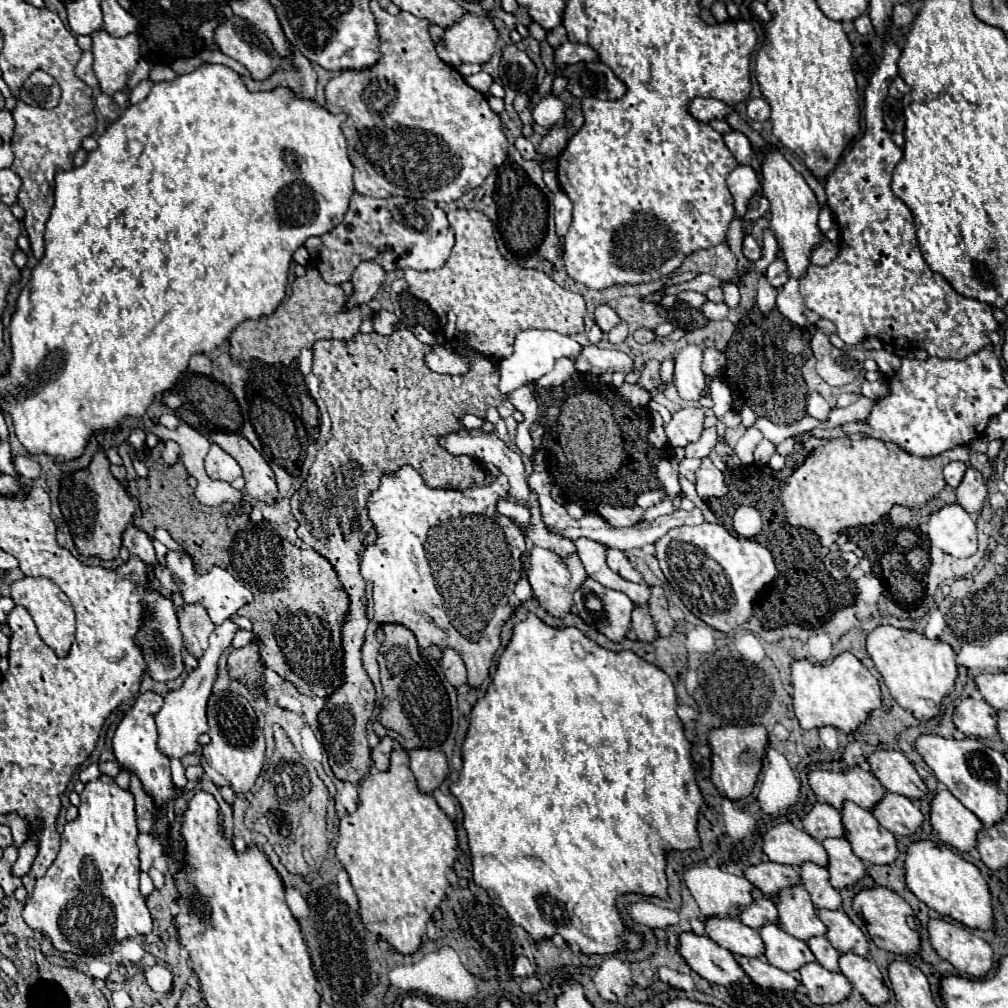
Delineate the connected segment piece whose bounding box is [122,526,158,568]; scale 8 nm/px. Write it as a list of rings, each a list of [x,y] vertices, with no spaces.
[[[130,526],[124,536],[122,536],[122,544],[128,548],[128,552],[132,556],[138,556],[148,568],[152,568],[158,560],[156,560],[156,554],[154,554],[154,546],[152,546],[152,540],[140,532],[138,528]]]

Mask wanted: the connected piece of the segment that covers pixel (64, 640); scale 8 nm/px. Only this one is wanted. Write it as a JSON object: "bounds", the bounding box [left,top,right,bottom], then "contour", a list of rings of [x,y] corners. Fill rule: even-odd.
{"bounds":[10,578,74,656],"contour":[[[22,578],[18,582],[12,584],[12,594],[10,598],[14,600],[14,604],[24,606],[28,610],[28,614],[32,616],[40,638],[46,642],[46,646],[50,646],[56,656],[66,656],[70,652],[70,646],[74,642],[74,610],[70,600],[66,598],[66,594],[48,578]]]}

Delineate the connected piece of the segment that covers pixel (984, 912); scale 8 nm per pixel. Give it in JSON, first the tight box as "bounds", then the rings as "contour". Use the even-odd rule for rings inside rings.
{"bounds":[906,840,994,930],"contour":[[[930,840],[910,844],[906,854],[906,884],[910,892],[926,906],[968,928],[990,930],[994,924],[992,896],[984,876],[972,862],[964,860],[962,854],[950,848],[936,846]]]}

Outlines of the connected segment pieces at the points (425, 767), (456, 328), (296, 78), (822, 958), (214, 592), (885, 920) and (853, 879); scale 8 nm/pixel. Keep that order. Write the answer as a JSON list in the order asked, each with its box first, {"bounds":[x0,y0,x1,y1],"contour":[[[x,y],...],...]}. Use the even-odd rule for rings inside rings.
[{"bounds":[410,750,448,794],"contour":[[[412,750],[410,770],[416,776],[418,790],[422,794],[432,794],[446,778],[448,778],[448,762],[446,756],[438,750]]]},{"bounds":[404,210,586,374],"contour":[[[454,210],[448,212],[448,222],[456,232],[456,244],[446,264],[434,274],[424,274],[412,268],[404,270],[404,278],[410,286],[408,290],[416,298],[428,302],[440,318],[438,344],[434,344],[434,350],[426,356],[426,364],[432,370],[438,370],[440,374],[466,372],[466,358],[450,354],[450,340],[462,340],[466,346],[486,356],[508,358],[512,354],[512,342],[520,330],[538,328],[568,336],[584,332],[586,306],[582,296],[560,288],[538,270],[524,270],[502,258],[496,248],[492,222],[486,214],[476,210]]]},{"bounds":[240,52,316,100],"contour":[[[292,52],[292,60],[294,60],[294,70],[286,70],[286,72],[276,72],[274,76],[270,76],[270,80],[254,81],[250,77],[240,76],[250,92],[256,90],[274,90],[278,86],[288,88],[296,98],[304,98],[304,100],[314,100],[316,94],[316,72],[312,70],[312,64],[308,58],[304,58],[300,52]]]},{"bounds":[808,936,840,972],"contour":[[[824,936],[810,938],[810,940],[808,940],[808,946],[810,946],[810,950],[812,950],[812,954],[816,956],[816,960],[818,960],[820,966],[824,966],[824,968],[830,970],[830,972],[838,972],[838,970],[840,970],[840,968],[838,968],[840,952],[834,950]]]},{"bounds":[158,552,252,624],"contour":[[[168,552],[166,564],[158,564],[158,588],[164,590],[164,594],[170,598],[174,594],[180,594],[186,604],[192,604],[192,602],[204,604],[214,624],[222,624],[226,618],[234,616],[238,608],[252,602],[252,592],[222,568],[212,568],[204,576],[198,576],[194,572],[192,558],[184,552]]]},{"bounds":[854,888,920,958],"contour":[[[872,888],[872,890],[862,890],[854,898],[854,910],[868,922],[868,934],[874,940],[874,944],[882,950],[888,950],[892,954],[900,954],[904,958],[910,956],[920,956],[920,934],[918,934],[918,924],[914,910],[910,908],[908,902],[904,902],[896,892],[888,888]]]},{"bounds":[822,838,866,890],"contour":[[[828,838],[822,842],[822,846],[826,848],[826,852],[830,856],[830,860],[828,860],[830,884],[836,890],[850,888],[866,876],[864,862],[852,852],[850,842],[846,838]]]}]

